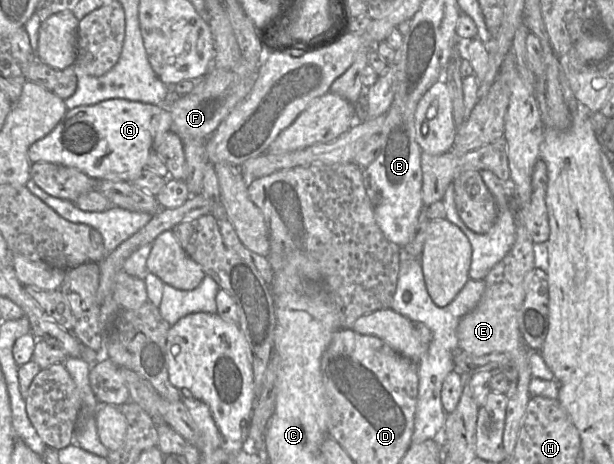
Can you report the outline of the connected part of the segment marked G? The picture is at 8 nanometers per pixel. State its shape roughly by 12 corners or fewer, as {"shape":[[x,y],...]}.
{"shape":[[108,99],[67,110],[31,163],[131,182],[169,109]]}

